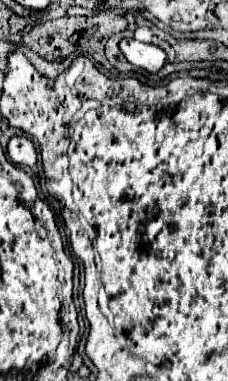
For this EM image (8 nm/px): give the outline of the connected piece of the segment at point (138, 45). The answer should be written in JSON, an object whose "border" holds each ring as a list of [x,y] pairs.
{"border":[[[122,38],[118,46],[130,64],[134,64],[146,72],[158,72],[166,62],[164,50],[154,44],[144,44],[134,38]]]}

